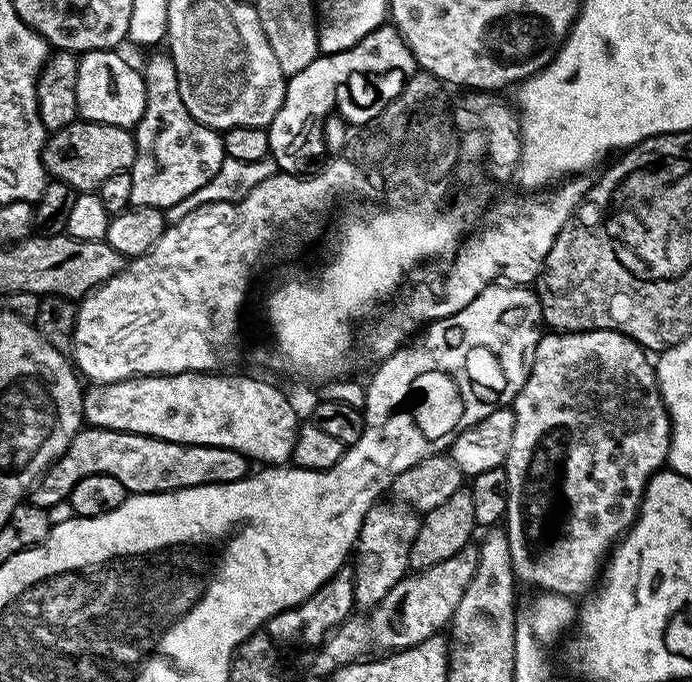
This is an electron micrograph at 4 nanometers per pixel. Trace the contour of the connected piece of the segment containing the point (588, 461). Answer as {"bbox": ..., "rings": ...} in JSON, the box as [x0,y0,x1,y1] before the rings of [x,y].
{"bbox":[506,328,672,598],"rings":[[[615,328],[589,332],[548,330],[541,335],[538,346],[534,350],[534,362],[530,366],[524,387],[518,390],[510,405],[515,418],[513,437],[506,461],[510,478],[506,531],[510,538],[510,558],[514,562],[516,579],[521,585],[533,584],[540,592],[557,592],[569,598],[577,598],[576,596],[580,595],[583,597],[597,583],[610,547],[615,545],[636,523],[636,517],[640,515],[640,502],[644,499],[644,491],[650,478],[665,467],[672,437],[672,419],[668,416],[668,407],[664,404],[660,384],[656,381],[653,361],[648,359],[650,356],[645,349],[631,340],[627,334],[617,332]]]}

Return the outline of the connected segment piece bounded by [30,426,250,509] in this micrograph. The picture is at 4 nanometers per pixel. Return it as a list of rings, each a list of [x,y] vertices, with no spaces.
[[[84,426],[68,449],[40,477],[30,493],[30,500],[40,508],[48,509],[55,503],[67,500],[74,486],[78,486],[82,478],[90,478],[90,474],[110,474],[110,478],[118,478],[129,494],[154,494],[190,486],[238,482],[249,472],[250,461],[248,457],[238,454],[238,450],[166,442],[142,434]]]

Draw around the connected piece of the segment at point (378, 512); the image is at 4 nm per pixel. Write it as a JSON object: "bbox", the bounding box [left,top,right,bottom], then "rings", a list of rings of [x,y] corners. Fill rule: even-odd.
{"bbox":[354,502,421,610],"rings":[[[378,502],[366,514],[354,549],[354,594],[361,609],[371,610],[409,571],[409,556],[419,534],[421,517],[401,502]]]}

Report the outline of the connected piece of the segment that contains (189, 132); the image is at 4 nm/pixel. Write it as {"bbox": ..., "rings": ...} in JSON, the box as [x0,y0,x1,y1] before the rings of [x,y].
{"bbox":[130,51,226,210],"rings":[[[156,51],[160,52],[154,53],[142,67],[146,110],[134,129],[136,157],[130,169],[130,205],[167,210],[170,206],[178,206],[182,198],[190,198],[194,190],[202,190],[202,186],[218,174],[226,157],[223,135],[217,129],[198,122],[190,110],[186,110],[172,57],[167,51]]]}

